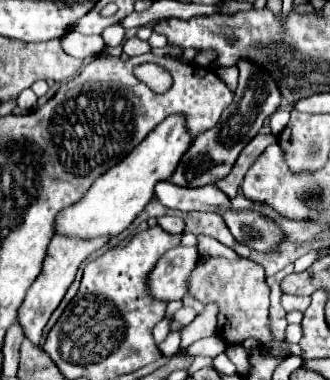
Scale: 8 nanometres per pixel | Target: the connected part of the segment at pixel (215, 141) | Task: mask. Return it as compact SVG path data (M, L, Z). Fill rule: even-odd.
M239 62L237 66L239 66L239 86L231 106L221 114L217 126L209 128L207 132L201 132L191 142L189 150L183 154L181 162L177 164L177 170L171 176L173 184L197 188L197 186L213 184L219 178L225 178L233 168L233 162L237 160L239 152L261 130L265 118L277 112L281 104L281 94L277 90L277 84L263 70L257 70L253 62Z

